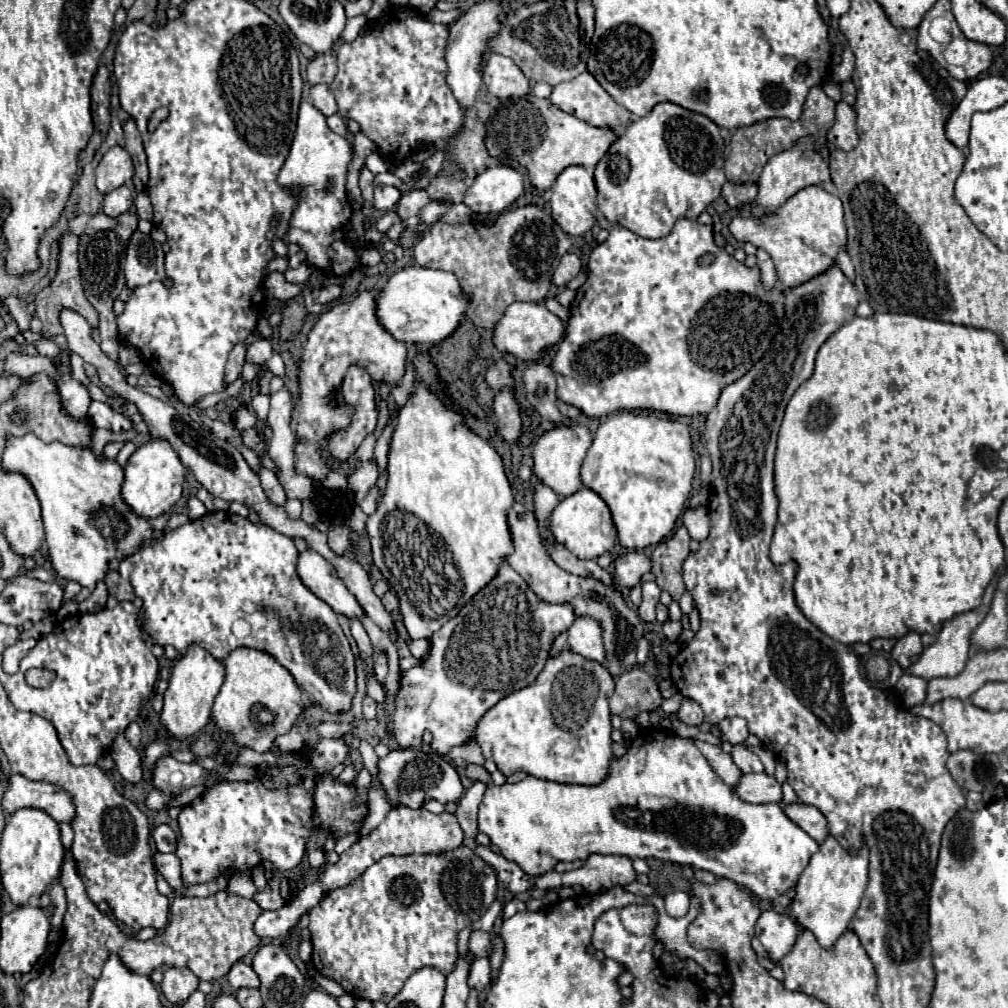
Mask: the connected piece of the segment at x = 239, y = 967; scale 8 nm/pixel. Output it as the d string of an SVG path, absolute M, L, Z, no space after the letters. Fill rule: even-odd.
M237 961L229 973L227 973L227 981L233 989L241 989L241 987L259 987L259 977L257 973L245 965L243 961Z

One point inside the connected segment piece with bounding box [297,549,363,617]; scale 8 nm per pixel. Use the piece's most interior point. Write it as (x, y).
(317, 574)

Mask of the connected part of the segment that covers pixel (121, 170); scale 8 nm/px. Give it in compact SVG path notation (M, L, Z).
M123 147L109 149L95 169L95 183L99 193L103 195L121 185L127 185L131 177L133 177L133 161Z

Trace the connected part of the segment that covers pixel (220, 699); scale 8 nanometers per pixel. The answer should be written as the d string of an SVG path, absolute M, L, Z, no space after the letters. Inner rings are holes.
M251 647L231 651L231 655L225 659L225 671L227 675L223 687L211 709L213 719L217 721L219 729L231 733L237 743L257 753L267 753L273 739L287 733L303 713L301 689L297 687L293 675L289 675L289 671L281 667L273 655Z

